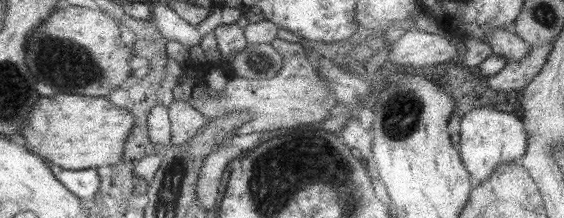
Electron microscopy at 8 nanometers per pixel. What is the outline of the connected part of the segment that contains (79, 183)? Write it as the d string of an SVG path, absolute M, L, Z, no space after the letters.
M49 163L53 175L80 200L90 200L100 191L100 176L97 168L73 171Z

